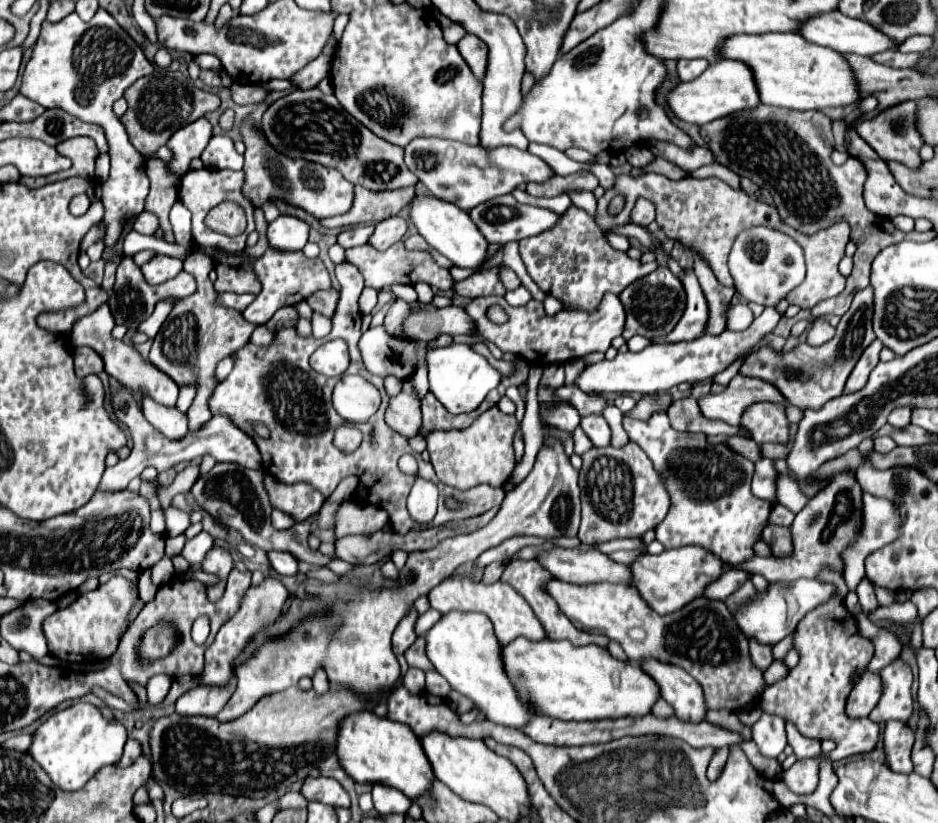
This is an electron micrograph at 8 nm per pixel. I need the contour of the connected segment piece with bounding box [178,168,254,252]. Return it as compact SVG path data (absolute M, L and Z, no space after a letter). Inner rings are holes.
M200 168L200 170L190 170L188 174L182 176L180 180L180 186L178 186L178 200L192 212L192 236L194 236L194 244L196 246L216 246L216 248L224 248L228 252L240 252L246 248L246 238L248 234L254 230L254 218L252 218L252 212L254 212L254 206L242 196L242 184L244 184L244 172L234 172L234 170L218 170L218 168ZM220 202L238 202L238 206L244 208L246 212L246 220L248 220L248 228L244 230L244 234L240 236L224 236L220 232L214 232L210 228L206 228L204 224L204 218L206 214L218 206Z

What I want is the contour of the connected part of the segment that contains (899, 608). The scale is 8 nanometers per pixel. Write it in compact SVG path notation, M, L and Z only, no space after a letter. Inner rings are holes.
M904 602L904 604L894 604L894 606L888 606L888 608L878 608L870 614L870 620L872 622L878 622L882 618L892 618L892 620L898 620L898 622L914 622L918 616L918 608L912 604L912 602Z

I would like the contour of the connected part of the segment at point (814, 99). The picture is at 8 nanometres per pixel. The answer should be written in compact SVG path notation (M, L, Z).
M768 32L768 34L734 34L718 44L718 56L720 58L730 58L730 60L740 60L746 66L750 66L754 74L754 82L758 84L758 96L762 104L768 106L782 106L790 110L824 110L832 106L846 106L856 102L858 96L858 84L848 68L846 60L842 54L838 54L832 48L812 44L804 40L800 34L794 32Z

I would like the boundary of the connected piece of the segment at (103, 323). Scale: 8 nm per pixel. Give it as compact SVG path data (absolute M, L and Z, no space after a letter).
M108 304L98 306L98 310L82 316L78 322L74 322L72 326L72 342L74 344L84 344L94 348L102 360L104 360L104 368L110 376L114 376L122 386L130 388L130 390L138 390L138 392L146 392L150 394L158 404L164 406L176 406L176 398L178 398L178 384L172 382L170 376L166 376L164 372L160 372L158 368L154 368L150 362L146 362L136 350L134 346L124 344L122 340L112 338L112 330L115 327L115 320L110 314Z

